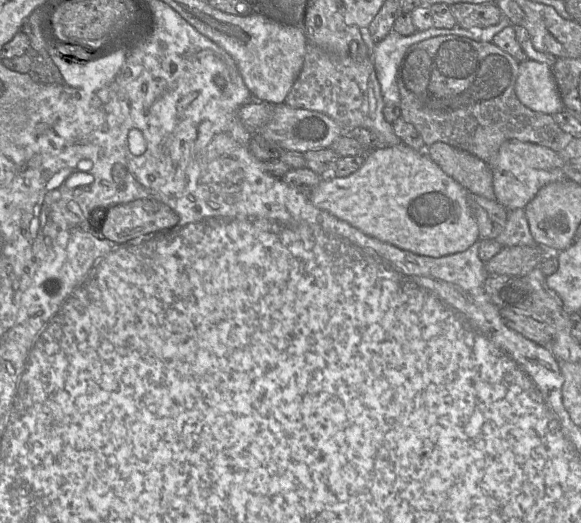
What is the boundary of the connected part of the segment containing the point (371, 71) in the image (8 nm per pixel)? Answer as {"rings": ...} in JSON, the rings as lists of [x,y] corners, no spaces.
{"rings":[[[307,40],[303,67],[284,103],[294,108],[324,113],[335,120],[345,133],[359,127],[366,128],[377,136],[381,147],[401,143],[392,124],[384,117],[385,101],[371,55],[363,61],[339,58]]]}

